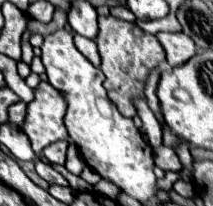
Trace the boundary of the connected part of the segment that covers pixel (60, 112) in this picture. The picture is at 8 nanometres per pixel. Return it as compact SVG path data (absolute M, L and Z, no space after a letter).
M42 81L34 95L34 101L28 103L24 133L32 141L36 159L40 159L40 153L46 145L68 137L68 131L62 123L66 113L66 101L62 93L56 91L48 81Z

